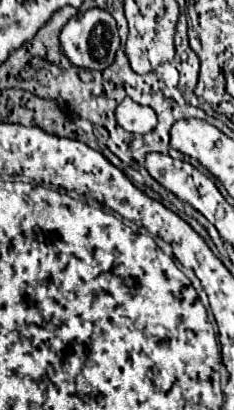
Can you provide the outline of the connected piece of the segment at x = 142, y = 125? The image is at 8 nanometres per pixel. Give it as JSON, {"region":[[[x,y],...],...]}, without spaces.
{"region":[[[125,98],[117,112],[117,122],[125,128],[125,130],[133,130],[137,134],[145,134],[149,130],[153,130],[153,126],[157,124],[157,116],[149,106],[139,106],[135,104],[131,98]]]}

